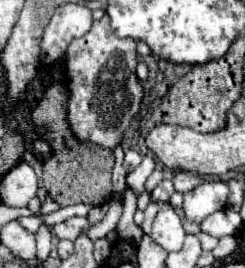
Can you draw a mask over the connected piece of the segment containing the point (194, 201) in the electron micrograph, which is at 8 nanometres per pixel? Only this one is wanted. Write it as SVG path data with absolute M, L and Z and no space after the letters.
M205 181L183 195L183 211L187 221L201 223L211 213L225 209L229 185L225 181Z

